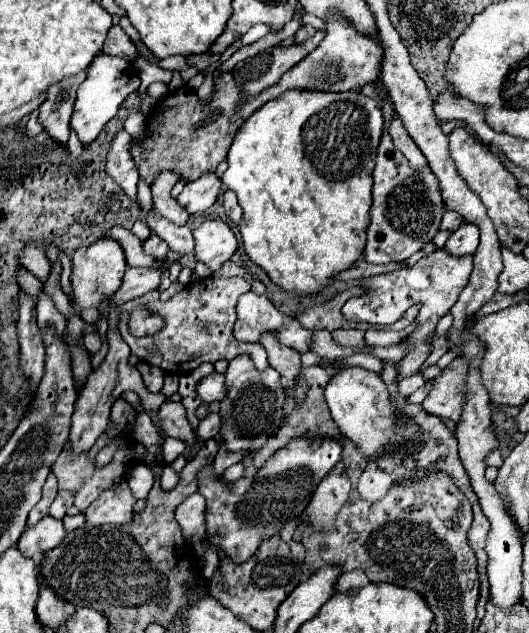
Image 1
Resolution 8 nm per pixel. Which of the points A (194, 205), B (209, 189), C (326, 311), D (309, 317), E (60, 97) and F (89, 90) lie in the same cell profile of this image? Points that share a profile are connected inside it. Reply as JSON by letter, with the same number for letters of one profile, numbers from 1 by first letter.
{"A":1,"B":1,"C":2,"D":2,"E":3,"F":4}

